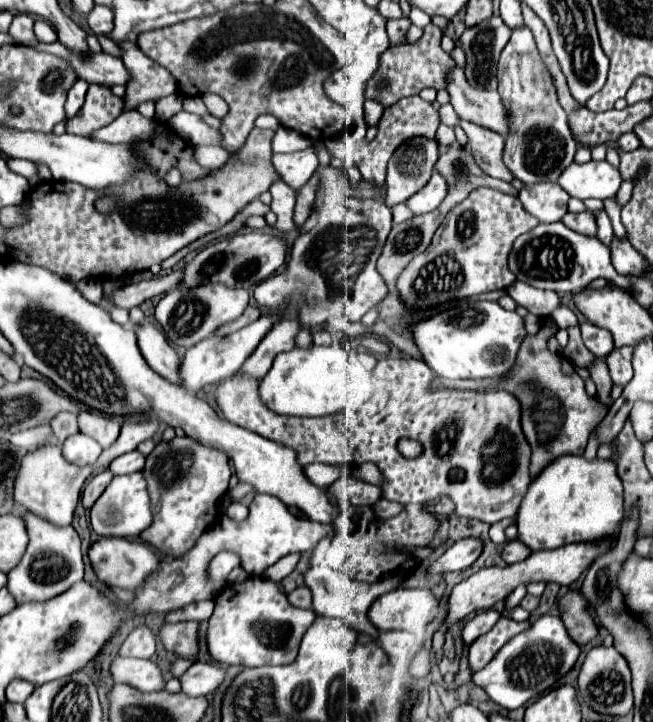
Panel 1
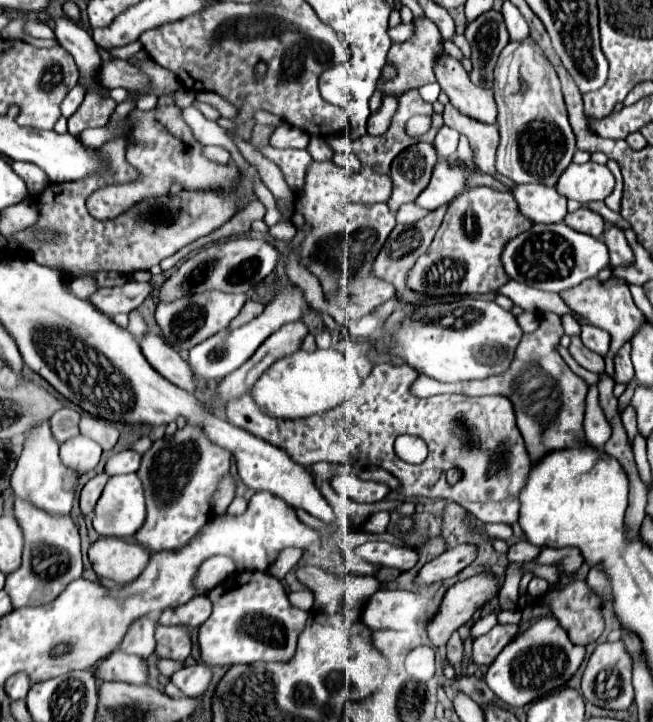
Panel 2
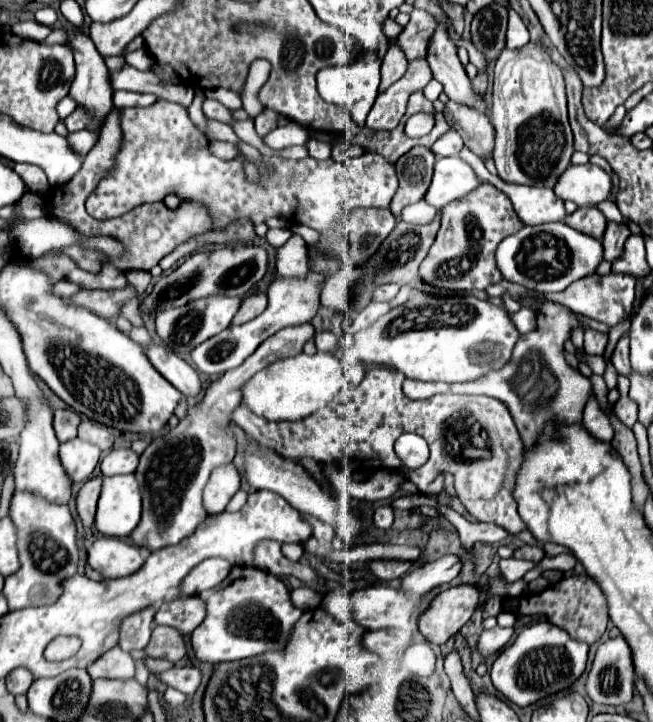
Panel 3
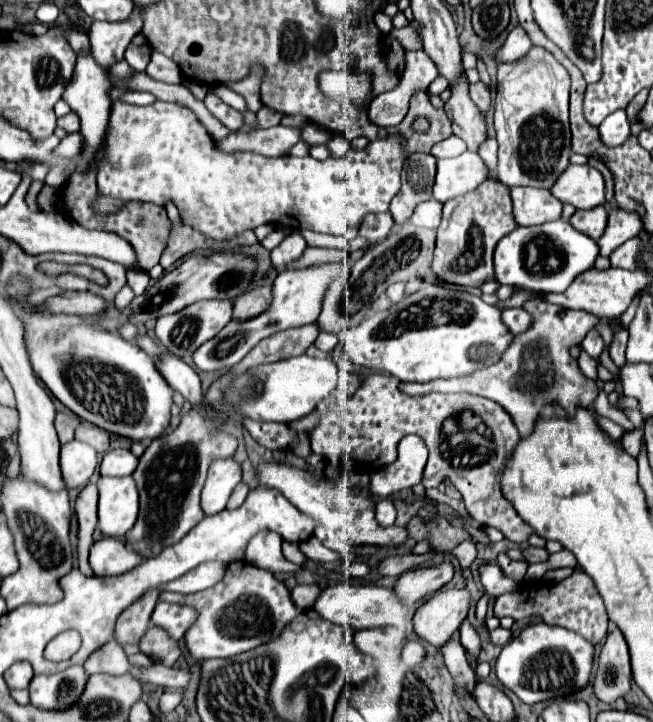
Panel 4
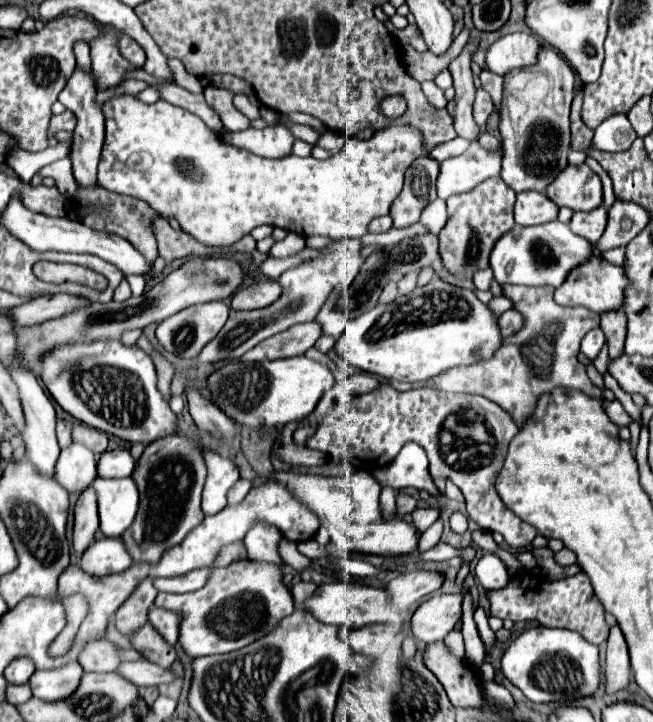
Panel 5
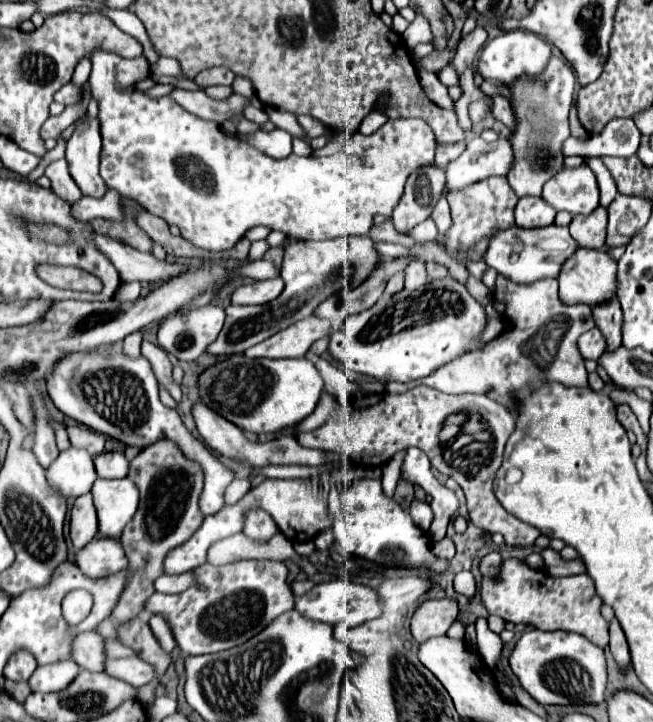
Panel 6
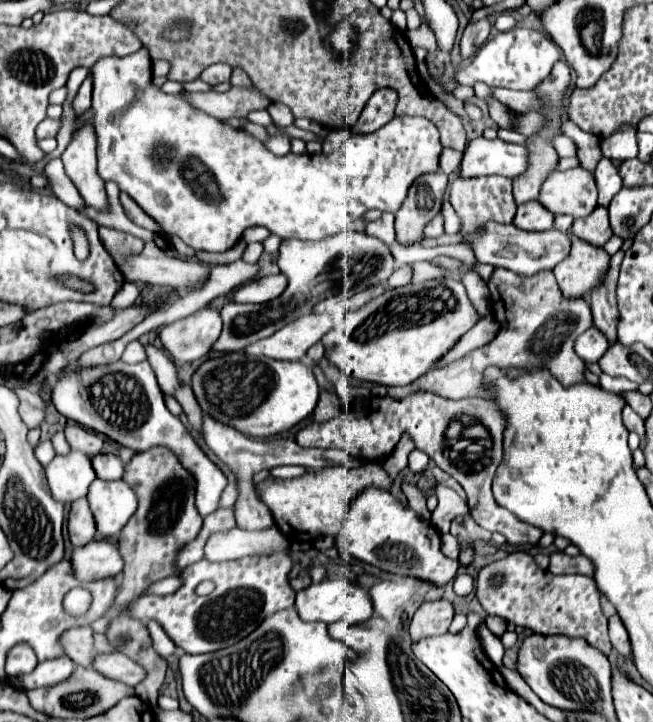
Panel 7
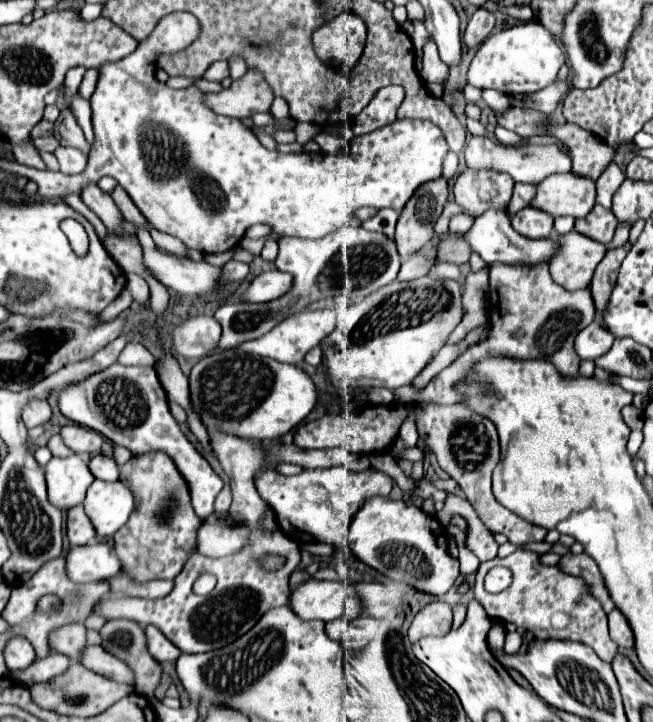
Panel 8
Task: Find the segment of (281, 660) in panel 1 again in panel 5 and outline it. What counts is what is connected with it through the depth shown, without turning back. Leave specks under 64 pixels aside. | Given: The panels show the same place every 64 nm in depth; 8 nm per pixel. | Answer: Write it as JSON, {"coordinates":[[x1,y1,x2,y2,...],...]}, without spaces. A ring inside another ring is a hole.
{"coordinates":[[238,560,226,568,216,568,208,584,196,592,158,594,154,606,184,612,178,642,190,658,240,650,272,632,284,616,294,612,294,600,282,584,280,566,252,560]]}

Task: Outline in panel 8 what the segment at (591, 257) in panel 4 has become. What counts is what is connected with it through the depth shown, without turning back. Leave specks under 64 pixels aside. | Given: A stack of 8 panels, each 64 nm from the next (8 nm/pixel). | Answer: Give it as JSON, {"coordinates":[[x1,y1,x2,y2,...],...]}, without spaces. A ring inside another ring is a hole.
{"coordinates":[[488,210,484,212,480,218,476,218,474,226,462,234,462,238,470,244,472,252,480,254,480,258,486,264,494,264,494,262,502,262,502,264,526,264,530,268,542,264,542,262,550,262,552,254,556,254,556,250,560,248,556,238,544,238,544,240,528,240,528,236,520,236,516,234,516,230,510,224,510,218,505,212,498,210]]}

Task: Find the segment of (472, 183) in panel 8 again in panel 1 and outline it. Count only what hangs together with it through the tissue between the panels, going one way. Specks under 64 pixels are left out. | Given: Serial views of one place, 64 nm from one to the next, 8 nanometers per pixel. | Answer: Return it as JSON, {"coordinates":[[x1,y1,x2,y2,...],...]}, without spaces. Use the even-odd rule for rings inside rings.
{"coordinates":[[478,188,444,218,432,244,416,256,396,280,396,292,406,308,436,308,444,302,504,290,516,278,508,268,508,252,518,236,536,228,538,220,524,212,518,198,492,188]]}

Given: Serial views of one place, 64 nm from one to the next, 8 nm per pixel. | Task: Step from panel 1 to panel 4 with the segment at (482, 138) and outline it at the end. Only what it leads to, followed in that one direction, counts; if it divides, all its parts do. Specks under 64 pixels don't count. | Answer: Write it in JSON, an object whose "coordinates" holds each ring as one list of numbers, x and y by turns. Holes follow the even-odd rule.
{"coordinates":[[454,86,444,110,452,122,454,134,468,144,470,152,478,152,480,144,488,140,488,130,484,114,474,106,474,102,468,96,468,88]]}

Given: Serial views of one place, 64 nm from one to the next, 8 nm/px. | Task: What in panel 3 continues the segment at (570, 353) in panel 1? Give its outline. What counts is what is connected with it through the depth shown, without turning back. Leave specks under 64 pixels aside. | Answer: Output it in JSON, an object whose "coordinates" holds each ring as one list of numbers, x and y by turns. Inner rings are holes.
{"coordinates":[[576,350,576,358,578,358,578,360,582,360,582,362,586,362,594,374,604,374,604,368,606,368,606,364,604,364,604,358,602,358,602,356,582,354,580,350]]}

